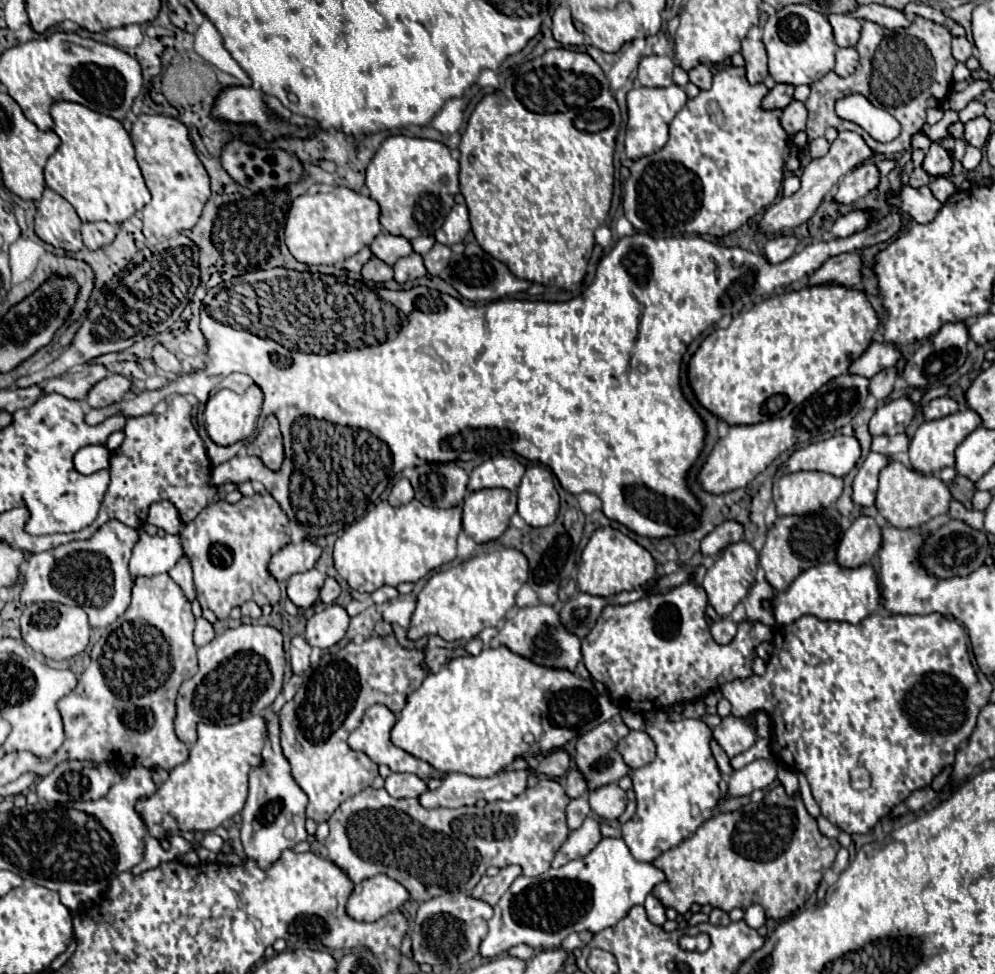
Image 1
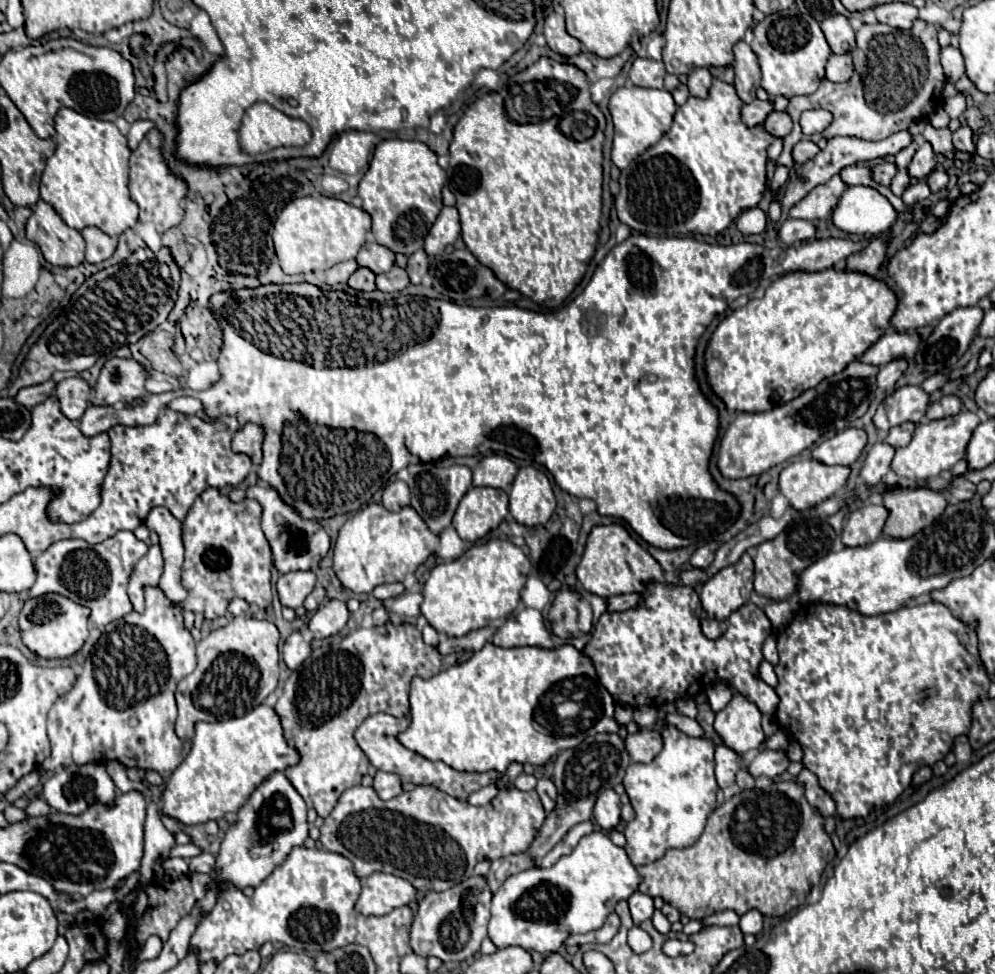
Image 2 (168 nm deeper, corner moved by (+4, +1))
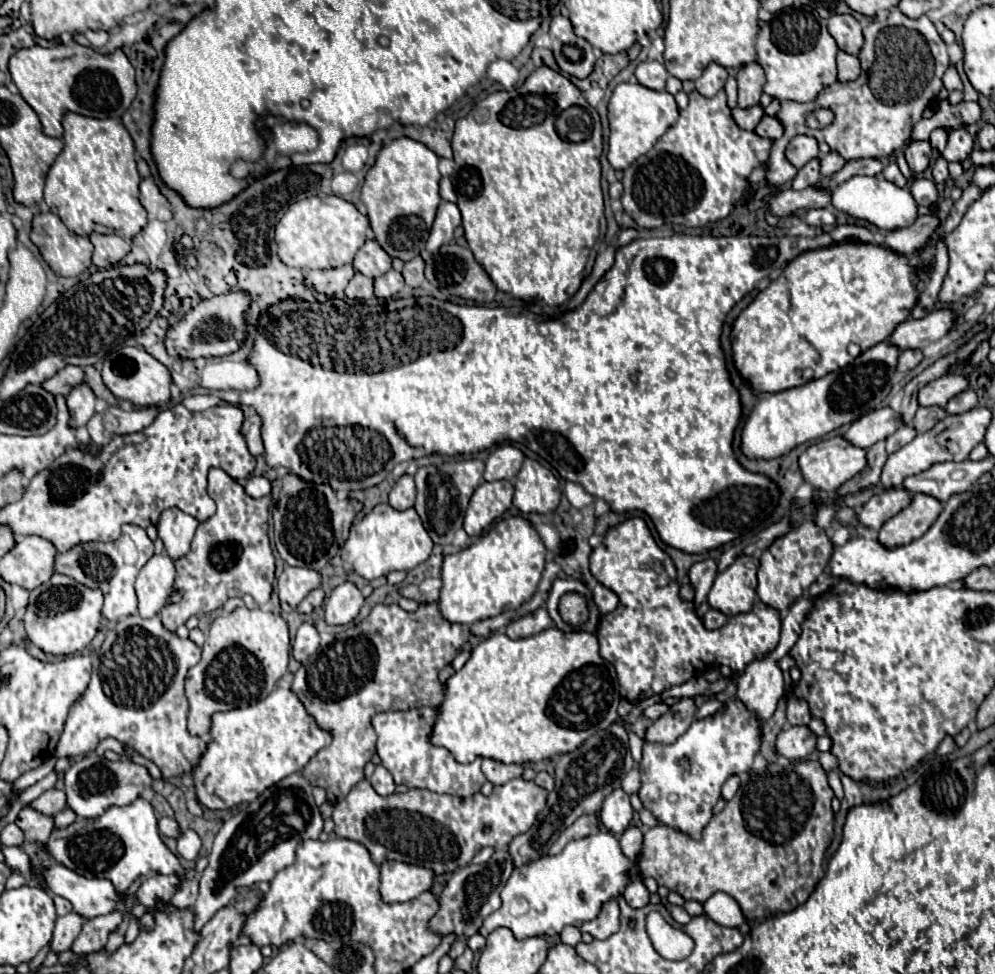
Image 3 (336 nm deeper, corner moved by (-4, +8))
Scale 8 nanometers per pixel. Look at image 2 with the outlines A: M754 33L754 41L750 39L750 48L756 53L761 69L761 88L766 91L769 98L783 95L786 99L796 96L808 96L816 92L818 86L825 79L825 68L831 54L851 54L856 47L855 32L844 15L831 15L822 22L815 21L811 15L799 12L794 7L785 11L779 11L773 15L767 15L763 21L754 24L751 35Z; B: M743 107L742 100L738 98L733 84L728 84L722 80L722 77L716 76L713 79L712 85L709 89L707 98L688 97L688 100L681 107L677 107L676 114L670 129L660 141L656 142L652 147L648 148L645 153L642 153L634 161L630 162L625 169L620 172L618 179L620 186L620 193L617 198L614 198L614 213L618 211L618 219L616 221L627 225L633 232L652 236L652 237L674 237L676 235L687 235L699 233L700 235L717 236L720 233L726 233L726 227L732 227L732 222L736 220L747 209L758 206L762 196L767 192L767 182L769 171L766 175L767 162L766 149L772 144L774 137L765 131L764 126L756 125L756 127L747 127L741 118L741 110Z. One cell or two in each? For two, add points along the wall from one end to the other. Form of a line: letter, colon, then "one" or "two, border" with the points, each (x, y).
A: two, border (819, 22), (825, 41), (832, 53)
B: one

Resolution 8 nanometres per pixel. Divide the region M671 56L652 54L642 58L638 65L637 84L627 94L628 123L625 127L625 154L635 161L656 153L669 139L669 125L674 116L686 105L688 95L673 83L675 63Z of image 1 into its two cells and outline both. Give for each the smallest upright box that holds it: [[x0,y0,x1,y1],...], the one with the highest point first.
[[637,54,675,87],[625,83,689,161]]

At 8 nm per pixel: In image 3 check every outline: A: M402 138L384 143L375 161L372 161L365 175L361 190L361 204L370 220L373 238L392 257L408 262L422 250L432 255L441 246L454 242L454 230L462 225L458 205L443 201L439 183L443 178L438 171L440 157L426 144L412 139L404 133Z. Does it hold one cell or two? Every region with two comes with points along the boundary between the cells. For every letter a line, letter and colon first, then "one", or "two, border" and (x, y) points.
A: two, border (443, 201), (435, 211), (435, 217), (424, 245), (425, 248)

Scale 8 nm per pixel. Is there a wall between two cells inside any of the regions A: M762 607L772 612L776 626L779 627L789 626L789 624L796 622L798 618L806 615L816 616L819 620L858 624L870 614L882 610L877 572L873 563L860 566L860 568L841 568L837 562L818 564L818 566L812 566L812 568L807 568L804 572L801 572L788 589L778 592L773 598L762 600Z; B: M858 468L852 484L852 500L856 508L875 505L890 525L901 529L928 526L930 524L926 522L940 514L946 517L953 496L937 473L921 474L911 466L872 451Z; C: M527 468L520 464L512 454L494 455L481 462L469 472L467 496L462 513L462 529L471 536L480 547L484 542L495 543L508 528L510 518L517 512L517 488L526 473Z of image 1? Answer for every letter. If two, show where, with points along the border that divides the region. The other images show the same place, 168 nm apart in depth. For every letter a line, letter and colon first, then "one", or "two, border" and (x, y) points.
A: one
B: two, border (890, 458), (878, 474), (875, 504)
C: two, border (515, 492), (505, 487), (491, 487), (477, 489), (468, 494)

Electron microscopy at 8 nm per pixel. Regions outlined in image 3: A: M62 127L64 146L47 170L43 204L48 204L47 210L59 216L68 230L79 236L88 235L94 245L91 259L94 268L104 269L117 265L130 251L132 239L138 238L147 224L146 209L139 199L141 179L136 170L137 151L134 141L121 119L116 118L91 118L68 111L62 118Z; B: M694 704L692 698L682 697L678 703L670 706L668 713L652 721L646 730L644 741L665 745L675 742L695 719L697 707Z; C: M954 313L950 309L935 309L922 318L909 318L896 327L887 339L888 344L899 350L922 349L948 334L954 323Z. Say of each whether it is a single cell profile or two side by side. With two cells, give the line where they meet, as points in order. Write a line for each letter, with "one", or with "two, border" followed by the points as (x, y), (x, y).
A: two, border (88, 235), (92, 231), (99, 233), (112, 231), (130, 242)
B: one
C: one

